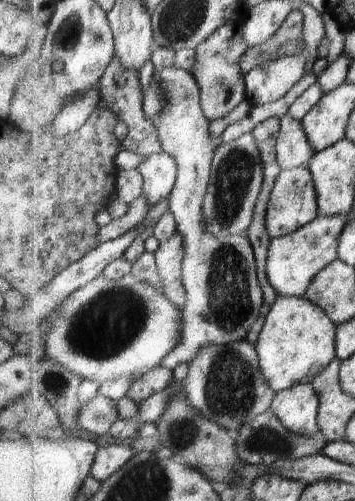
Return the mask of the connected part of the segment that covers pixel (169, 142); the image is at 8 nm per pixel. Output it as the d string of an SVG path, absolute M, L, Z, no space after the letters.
M176 66L165 69L153 69L151 82L158 84L158 88L162 90L162 98L164 98L164 106L159 115L156 115L152 120L155 122L156 130L159 134L160 140L163 144L163 149L169 155L172 155L177 160L177 165L179 166L178 178L173 188L173 191L169 196L170 208L169 210L173 212L177 222L177 230L182 235L184 244L185 244L185 259L183 262L183 283L187 292L187 303L185 309L183 310L183 341L177 346L176 350L172 351L166 359L163 360L162 366L168 367L169 369L174 370L178 364L189 364L196 358L196 355L199 355L199 350L206 345L225 345L230 343L238 342L239 340L244 340L247 338L248 333L251 328L254 326L256 319L259 318L261 313L261 308L263 307L263 286L259 281L259 272L257 268L257 258L255 257L254 248L251 245L251 242L248 240L246 234L244 235L232 235L225 237L217 237L212 235L207 230L207 221L203 220L203 202L207 196L207 190L210 184L211 172L212 172L212 163L214 163L216 148L220 146L220 140L218 137L210 136L208 128L210 128L210 120L203 113L203 108L201 107L201 88L197 83L197 80L194 78L191 72L187 70L178 68Z

